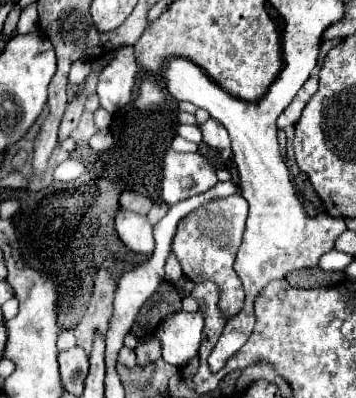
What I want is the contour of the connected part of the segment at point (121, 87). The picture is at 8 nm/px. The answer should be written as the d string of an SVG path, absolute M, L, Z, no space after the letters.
M121 47L117 49L113 61L99 75L97 95L101 99L101 107L113 113L115 109L127 105L135 81L137 81L137 63L133 57L133 47Z

